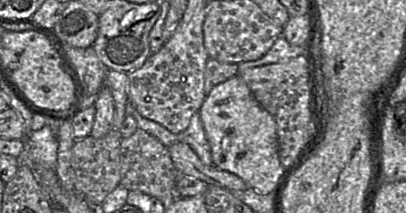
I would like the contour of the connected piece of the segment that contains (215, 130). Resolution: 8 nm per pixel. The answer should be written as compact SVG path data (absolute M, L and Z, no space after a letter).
M235 75L216 85L206 96L199 115L210 144L213 165L235 174L256 192L262 195L271 194L284 169L279 159L276 123L272 115L255 99L241 76Z

